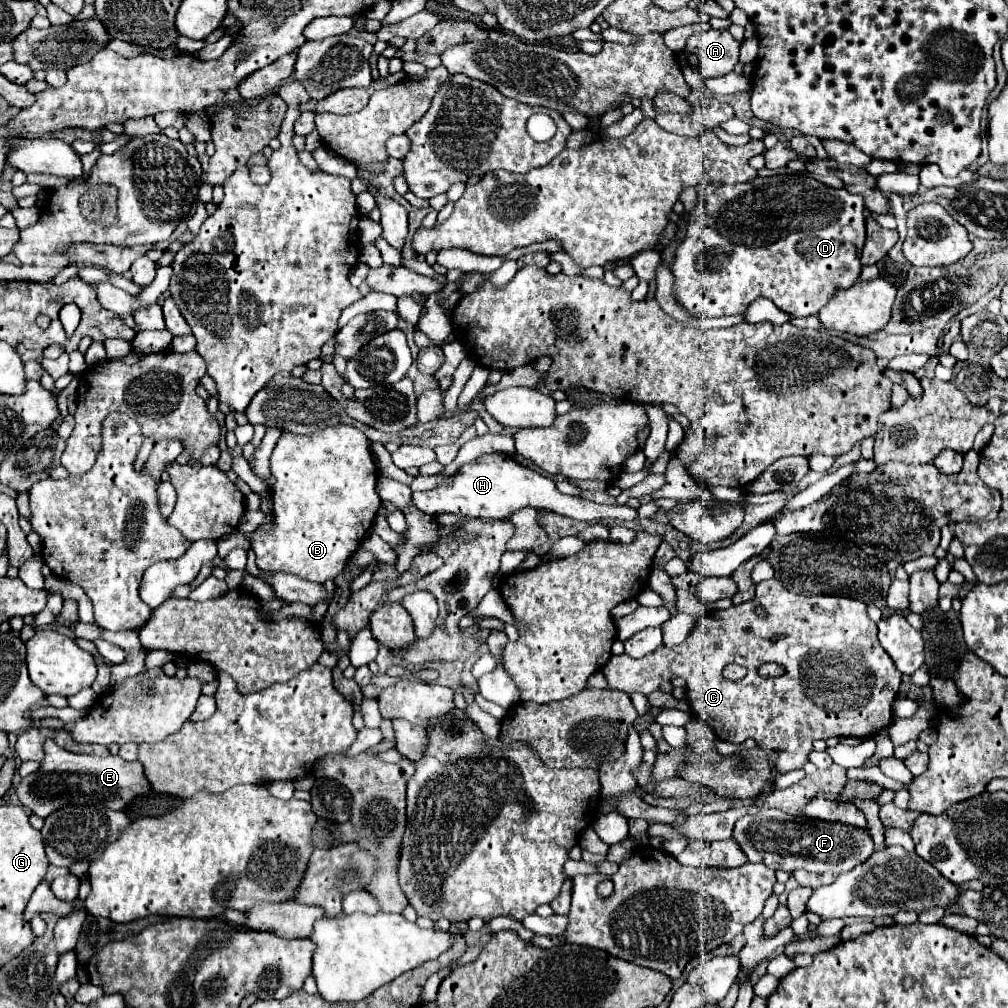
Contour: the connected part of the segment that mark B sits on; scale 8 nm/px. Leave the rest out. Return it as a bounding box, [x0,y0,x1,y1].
[251,425,381,583]

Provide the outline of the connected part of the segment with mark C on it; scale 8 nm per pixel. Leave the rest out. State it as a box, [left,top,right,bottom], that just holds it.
[603,579,901,799]

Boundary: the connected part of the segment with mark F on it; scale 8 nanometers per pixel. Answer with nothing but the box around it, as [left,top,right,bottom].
[733,809,873,875]

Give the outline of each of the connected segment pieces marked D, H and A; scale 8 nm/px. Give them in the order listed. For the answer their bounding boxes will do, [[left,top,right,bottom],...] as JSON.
[[671,175,865,317],[413,453,637,521],[685,29,741,79]]

